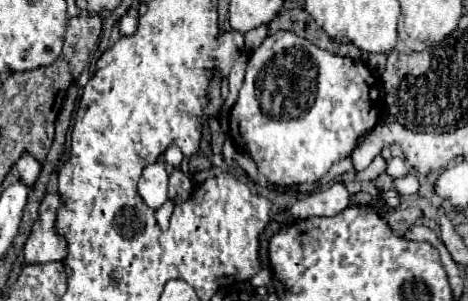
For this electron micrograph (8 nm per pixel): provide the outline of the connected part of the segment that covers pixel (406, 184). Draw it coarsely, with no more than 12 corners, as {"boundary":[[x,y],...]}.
{"boundary":[[413,173],[395,179],[393,185],[401,195],[417,195],[419,179]]}

